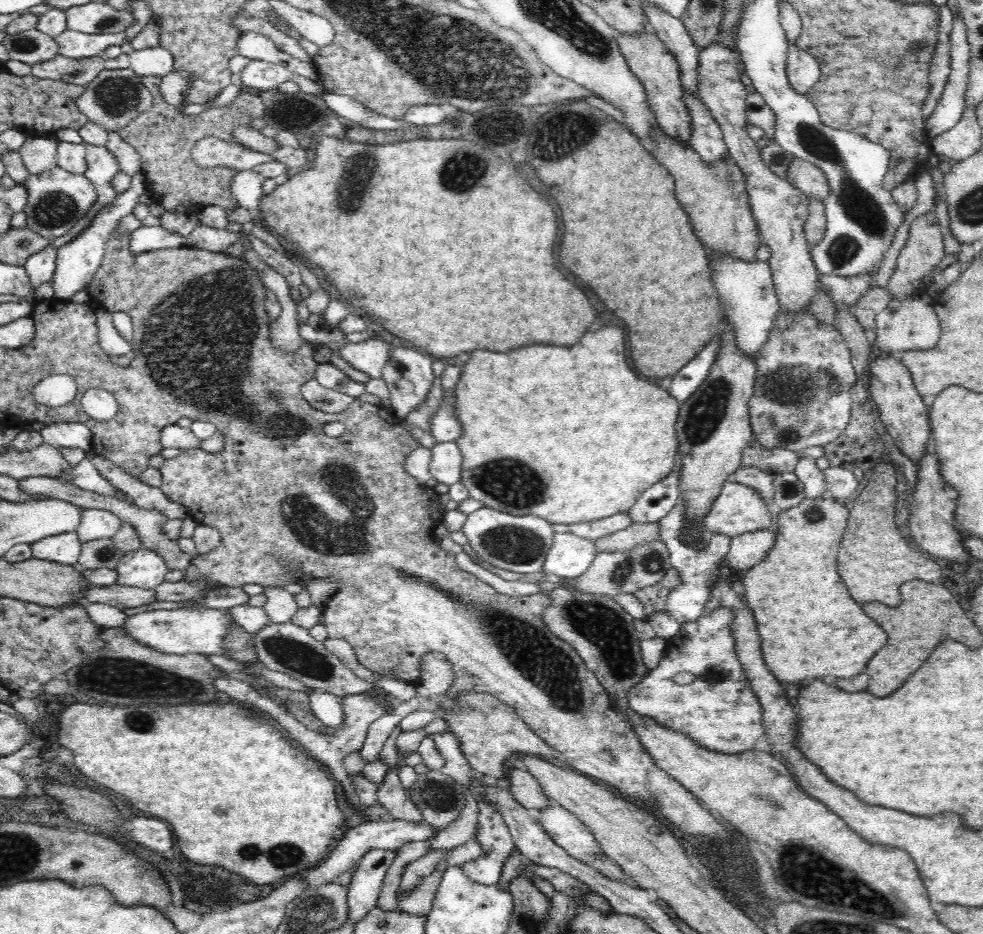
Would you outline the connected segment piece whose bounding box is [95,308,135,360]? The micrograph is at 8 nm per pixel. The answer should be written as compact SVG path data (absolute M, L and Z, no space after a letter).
M104 308L96 309L95 313L99 330L99 343L104 352L113 360L116 360L120 356L127 356L129 359L134 359L135 356L134 352L132 352L131 343L128 344L114 326L113 313Z

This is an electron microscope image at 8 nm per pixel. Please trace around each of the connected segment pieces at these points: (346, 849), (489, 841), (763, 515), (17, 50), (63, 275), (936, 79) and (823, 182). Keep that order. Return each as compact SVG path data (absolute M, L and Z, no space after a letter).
M390 819L386 822L365 822L356 827L352 827L344 832L344 838L339 840L338 846L330 852L322 864L308 869L304 872L305 884L307 888L316 888L324 884L332 884L344 872L348 872L354 864L362 860L362 856L370 853L372 850L381 849L388 852L395 852L404 844L418 841L427 841L434 839L440 830L433 828L426 821L410 822L409 820Z
M478 801L477 805L479 821L475 834L483 847L483 854L480 858L463 864L462 871L476 883L496 885L500 882L506 860L516 849L500 811L488 801Z
M743 484L729 485L728 488L720 491L719 498L716 498L716 502L712 503L707 517L702 519L701 526L704 526L701 530L707 537L714 534L727 534L735 537L755 530L775 530L769 505L762 502L758 492L754 492Z
M38 29L7 34L2 43L12 60L20 60L24 64L46 62L59 54L58 43L55 39Z
M139 171L132 176L130 188L122 194L116 195L109 205L102 208L92 219L92 224L86 227L86 230L82 230L72 242L59 246L58 252L56 252L56 272L51 280L57 299L72 299L76 294L85 292L90 285L92 276L100 269L100 266L103 266L106 244L110 241L114 229L121 218L132 214L134 206L138 204L140 196L144 193L147 193L145 176L143 172Z
M948 5L938 6L940 28L938 42L932 62L930 62L930 94L923 104L923 118L927 119L936 110L938 101L944 92L948 76L950 76L950 42L954 15Z
M794 158L788 166L786 179L807 196L826 198L830 194L830 185L826 173L808 160Z

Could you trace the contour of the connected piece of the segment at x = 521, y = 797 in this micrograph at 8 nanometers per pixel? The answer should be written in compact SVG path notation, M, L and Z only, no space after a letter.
M513 769L508 775L509 791L524 808L544 810L553 802L544 794L538 780L528 771Z

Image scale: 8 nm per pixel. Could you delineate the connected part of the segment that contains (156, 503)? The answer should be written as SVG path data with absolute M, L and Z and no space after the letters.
M96 455L91 461L100 475L124 492L135 506L145 510L158 510L166 514L168 519L182 521L189 515L186 506L170 501L160 487L140 481L139 477L134 477L126 469L116 466L111 460Z

